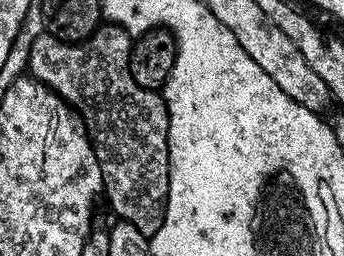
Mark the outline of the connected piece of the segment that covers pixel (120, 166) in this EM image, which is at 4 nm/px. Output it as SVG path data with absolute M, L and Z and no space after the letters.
M109 22L89 36L87 40L70 44L54 35L53 31L43 31L30 51L29 75L48 86L82 117L86 123L86 133L94 147L96 158L102 171L104 200L110 203L118 220L126 220L140 234L147 238L156 234L166 217L166 203L170 189L170 155L168 154L168 126L170 115L166 102L157 91L142 88L130 73L130 49L132 37L123 28Z

